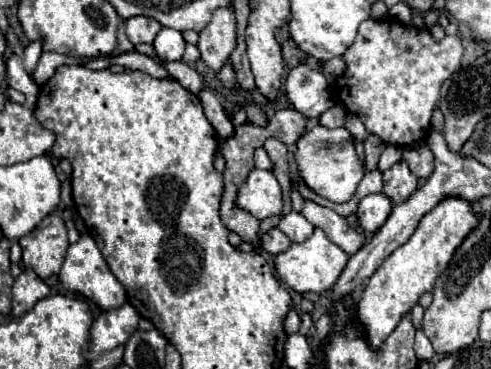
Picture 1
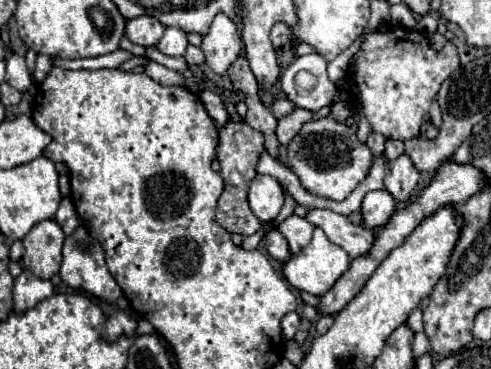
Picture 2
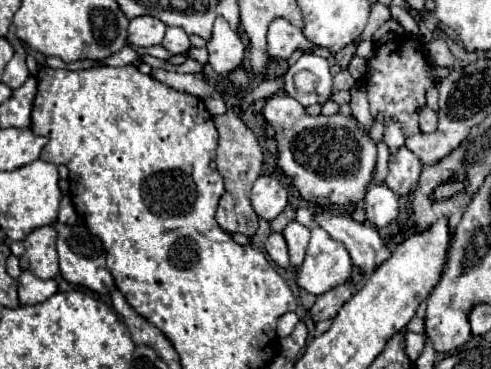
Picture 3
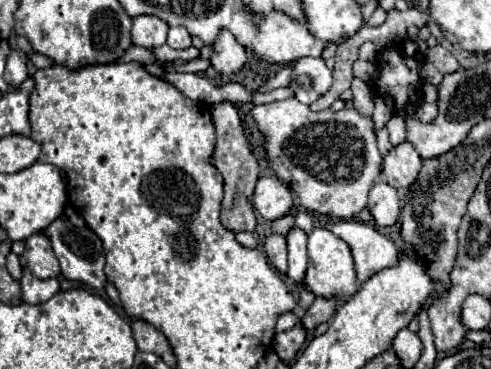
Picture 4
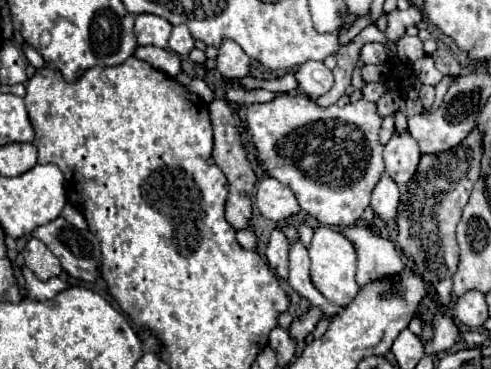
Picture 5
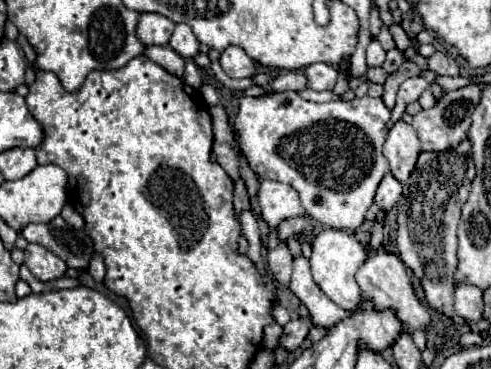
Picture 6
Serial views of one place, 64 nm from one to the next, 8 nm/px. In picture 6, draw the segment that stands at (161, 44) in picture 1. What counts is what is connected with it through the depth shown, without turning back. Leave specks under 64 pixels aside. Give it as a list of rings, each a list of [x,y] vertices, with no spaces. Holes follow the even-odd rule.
[[[176,24],[176,30],[170,38],[170,46],[184,58],[194,58],[198,54],[200,42],[196,40],[192,28],[188,24]]]

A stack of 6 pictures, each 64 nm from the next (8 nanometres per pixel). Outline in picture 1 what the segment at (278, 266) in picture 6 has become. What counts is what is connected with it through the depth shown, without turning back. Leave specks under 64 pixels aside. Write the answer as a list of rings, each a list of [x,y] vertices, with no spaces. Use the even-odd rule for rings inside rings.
[[[272,228],[268,234],[264,234],[262,246],[264,246],[264,250],[266,250],[268,254],[276,256],[276,254],[286,252],[286,250],[290,248],[290,240],[288,240],[288,236],[286,236],[284,232],[280,232],[278,228]]]

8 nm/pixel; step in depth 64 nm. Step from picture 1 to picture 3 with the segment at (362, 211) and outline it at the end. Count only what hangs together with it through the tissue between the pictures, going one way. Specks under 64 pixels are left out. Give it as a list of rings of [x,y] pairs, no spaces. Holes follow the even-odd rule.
[[[374,184],[364,198],[368,222],[376,228],[390,226],[398,218],[398,196],[386,184]]]

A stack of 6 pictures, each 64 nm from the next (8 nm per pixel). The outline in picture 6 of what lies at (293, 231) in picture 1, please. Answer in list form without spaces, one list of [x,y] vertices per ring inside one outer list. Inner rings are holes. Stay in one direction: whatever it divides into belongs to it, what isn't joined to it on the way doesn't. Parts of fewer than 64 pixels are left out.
[[[300,256],[300,258],[294,260],[294,272],[292,272],[290,290],[308,308],[314,326],[322,326],[322,328],[330,330],[340,320],[344,320],[344,318],[350,316],[350,312],[346,312],[340,306],[336,306],[318,288],[318,284],[312,280],[312,274],[310,274],[310,262],[304,256]]]

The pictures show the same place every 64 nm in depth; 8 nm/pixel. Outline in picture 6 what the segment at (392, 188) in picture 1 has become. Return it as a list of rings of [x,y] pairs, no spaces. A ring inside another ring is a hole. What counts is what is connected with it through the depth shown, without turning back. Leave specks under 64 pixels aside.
[[[398,120],[388,132],[388,140],[384,144],[384,156],[390,162],[392,174],[400,182],[406,182],[408,176],[412,174],[418,160],[418,152],[420,152],[420,140],[414,128],[404,120]]]

